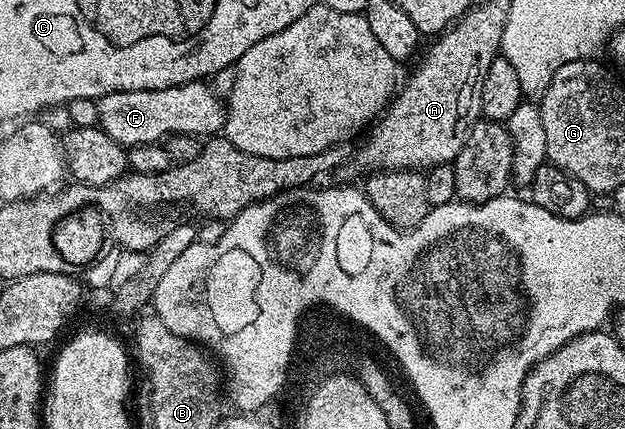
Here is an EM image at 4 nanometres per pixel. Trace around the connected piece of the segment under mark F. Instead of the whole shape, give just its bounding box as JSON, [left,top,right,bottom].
[96,81,226,148]

